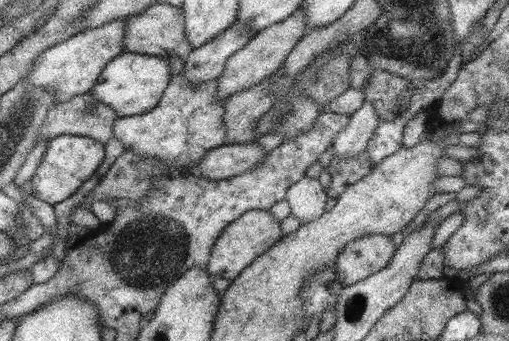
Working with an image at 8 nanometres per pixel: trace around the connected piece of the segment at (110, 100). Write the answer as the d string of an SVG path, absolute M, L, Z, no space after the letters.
M122 51L105 64L89 92L97 101L111 107L117 116L129 117L152 110L170 79L171 69L166 58Z

